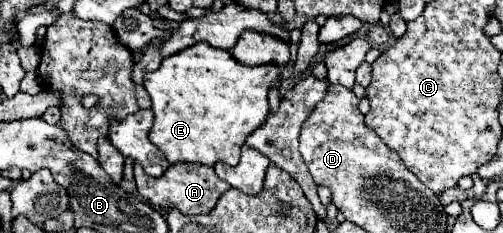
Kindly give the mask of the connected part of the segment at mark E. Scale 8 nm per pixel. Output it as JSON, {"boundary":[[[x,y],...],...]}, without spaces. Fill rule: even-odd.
{"boundary":[[[205,42],[193,44],[165,58],[159,70],[145,74],[143,86],[151,96],[151,104],[153,104],[151,110],[155,114],[149,140],[165,154],[169,164],[197,162],[197,164],[213,166],[215,162],[225,162],[229,166],[235,166],[239,162],[239,154],[241,154],[241,146],[245,144],[245,138],[257,126],[261,126],[269,114],[267,92],[277,78],[279,78],[279,68],[275,64],[245,66],[237,62],[227,50],[217,50]]]}

